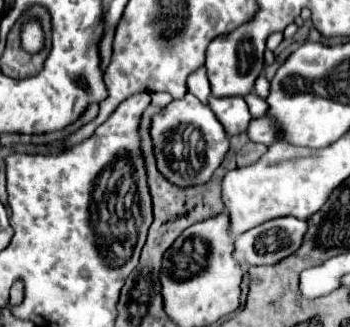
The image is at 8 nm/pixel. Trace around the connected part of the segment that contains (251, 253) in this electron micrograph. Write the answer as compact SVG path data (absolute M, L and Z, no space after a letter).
M292 216L274 218L238 236L234 248L238 250L242 260L250 266L276 264L278 260L290 256L290 252L298 250L304 232L306 232L304 220Z

